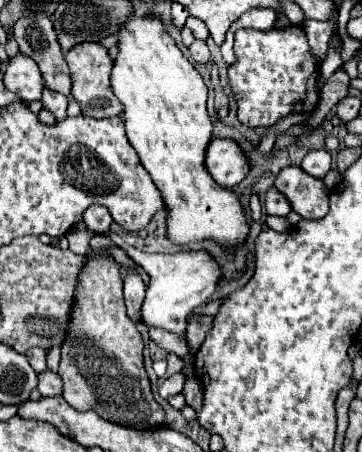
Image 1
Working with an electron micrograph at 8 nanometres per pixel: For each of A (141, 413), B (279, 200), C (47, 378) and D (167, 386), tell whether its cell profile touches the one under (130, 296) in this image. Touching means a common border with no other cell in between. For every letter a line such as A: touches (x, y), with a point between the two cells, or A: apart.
A: touches (124, 301)
B: apart
C: apart
D: apart

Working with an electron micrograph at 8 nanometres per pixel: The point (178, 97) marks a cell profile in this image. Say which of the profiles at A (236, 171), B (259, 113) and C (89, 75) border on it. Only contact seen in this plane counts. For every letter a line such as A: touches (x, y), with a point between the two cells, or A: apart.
A: touches (206, 169)
B: apart
C: touches (113, 90)

